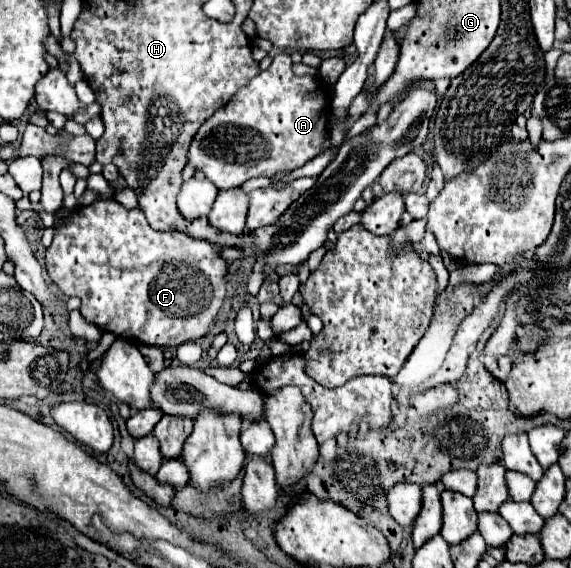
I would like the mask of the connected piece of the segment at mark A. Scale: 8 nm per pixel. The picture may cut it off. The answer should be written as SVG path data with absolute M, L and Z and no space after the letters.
M280 52L274 56L268 70L260 72L254 82L240 88L226 106L216 110L196 132L192 138L192 144L188 148L188 164L194 170L204 172L204 176L218 188L218 190L230 190L240 186L242 182L266 176L272 178L274 174L282 170L296 170L304 166L308 160L318 156L322 152L320 144L328 132L328 118L331 118L331 96L328 89L322 88L322 84L316 78L310 76L296 76L292 72L290 56L286 52Z

